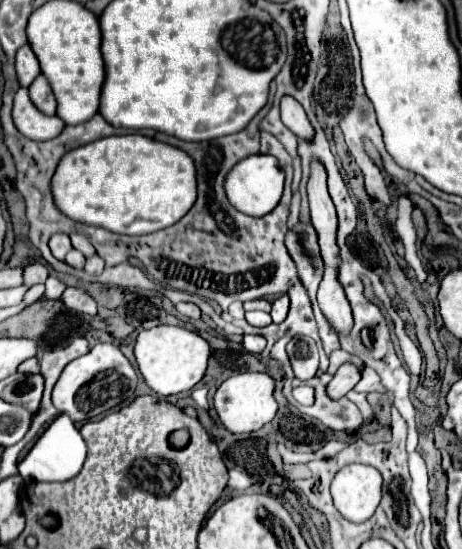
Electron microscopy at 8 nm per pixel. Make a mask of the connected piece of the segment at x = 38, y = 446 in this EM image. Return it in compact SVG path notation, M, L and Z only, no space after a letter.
M61 414L41 434L41 438L35 442L31 452L19 462L19 474L27 484L29 482L65 482L81 472L85 462L85 452L87 452L87 446L79 434L79 428L73 424L69 416Z

